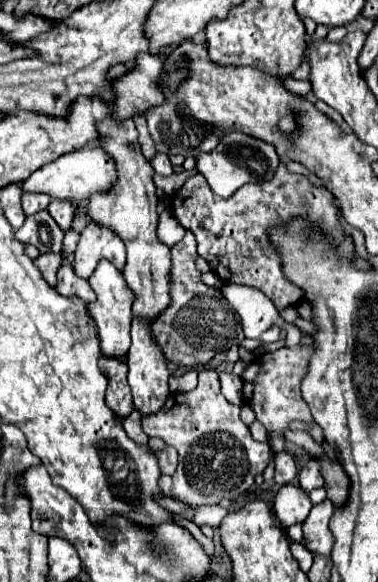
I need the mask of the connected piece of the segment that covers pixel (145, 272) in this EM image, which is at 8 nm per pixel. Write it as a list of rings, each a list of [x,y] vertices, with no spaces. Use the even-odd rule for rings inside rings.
[[[106,117],[96,123],[98,139],[104,151],[114,159],[118,179],[104,195],[92,195],[88,199],[86,217],[92,223],[99,223],[120,235],[126,245],[126,267],[122,270],[128,287],[134,291],[136,301],[132,307],[132,315],[142,317],[146,323],[156,321],[156,317],[170,305],[170,247],[164,245],[157,235],[158,195],[152,181],[154,169],[150,161],[142,155],[138,147],[138,131],[132,119],[118,121],[114,117]]]

